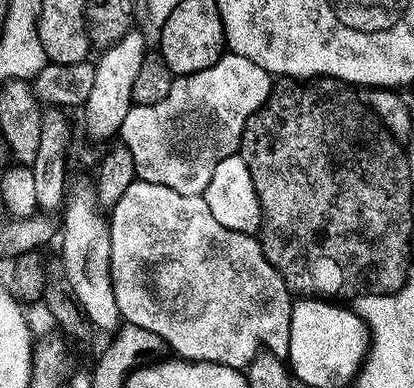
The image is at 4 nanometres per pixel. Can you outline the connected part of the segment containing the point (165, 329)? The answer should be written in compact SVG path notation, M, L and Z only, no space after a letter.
M136 181L123 190L121 197L110 208L109 222L112 239L112 285L114 310L123 314L135 327L164 339L172 347L174 354L181 359L192 359L198 363L220 363L236 369L246 368L254 355L264 347L277 358L286 360L289 349L289 321L291 320L292 292L287 289L287 282L279 275L279 270L271 264L263 252L263 244L255 235L237 233L233 229L225 229L213 217L209 205L202 195L186 195L177 193L177 189L169 189L165 185Z

